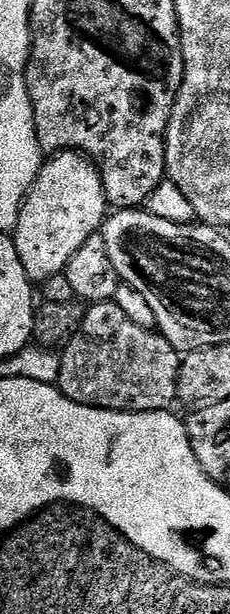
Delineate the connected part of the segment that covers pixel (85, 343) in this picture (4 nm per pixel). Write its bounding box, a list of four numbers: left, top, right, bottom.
[60,302,181,412]

